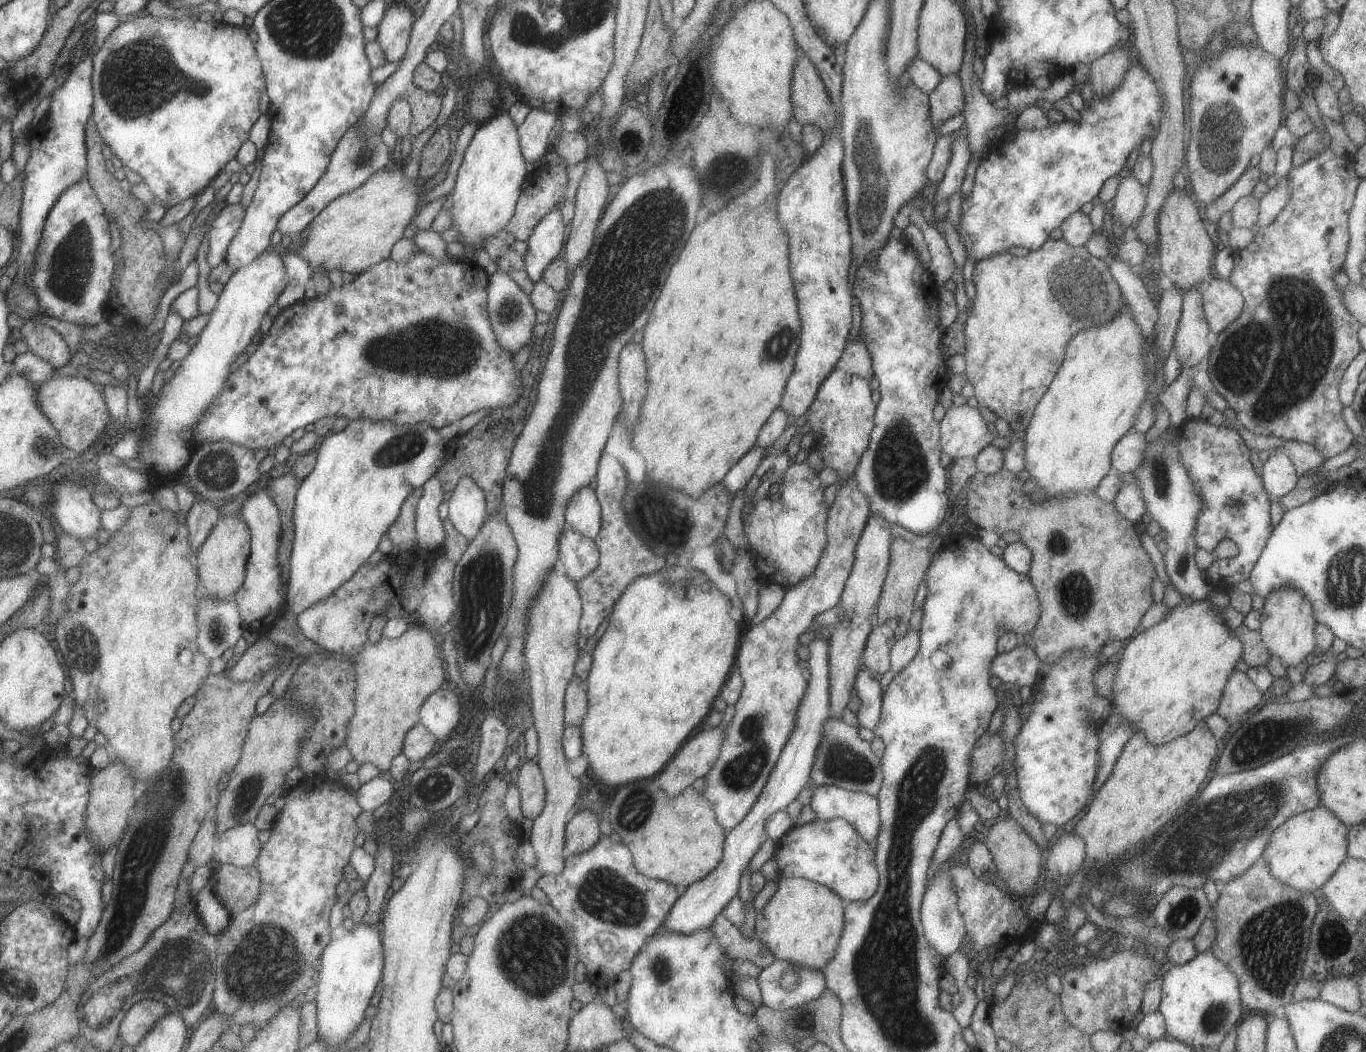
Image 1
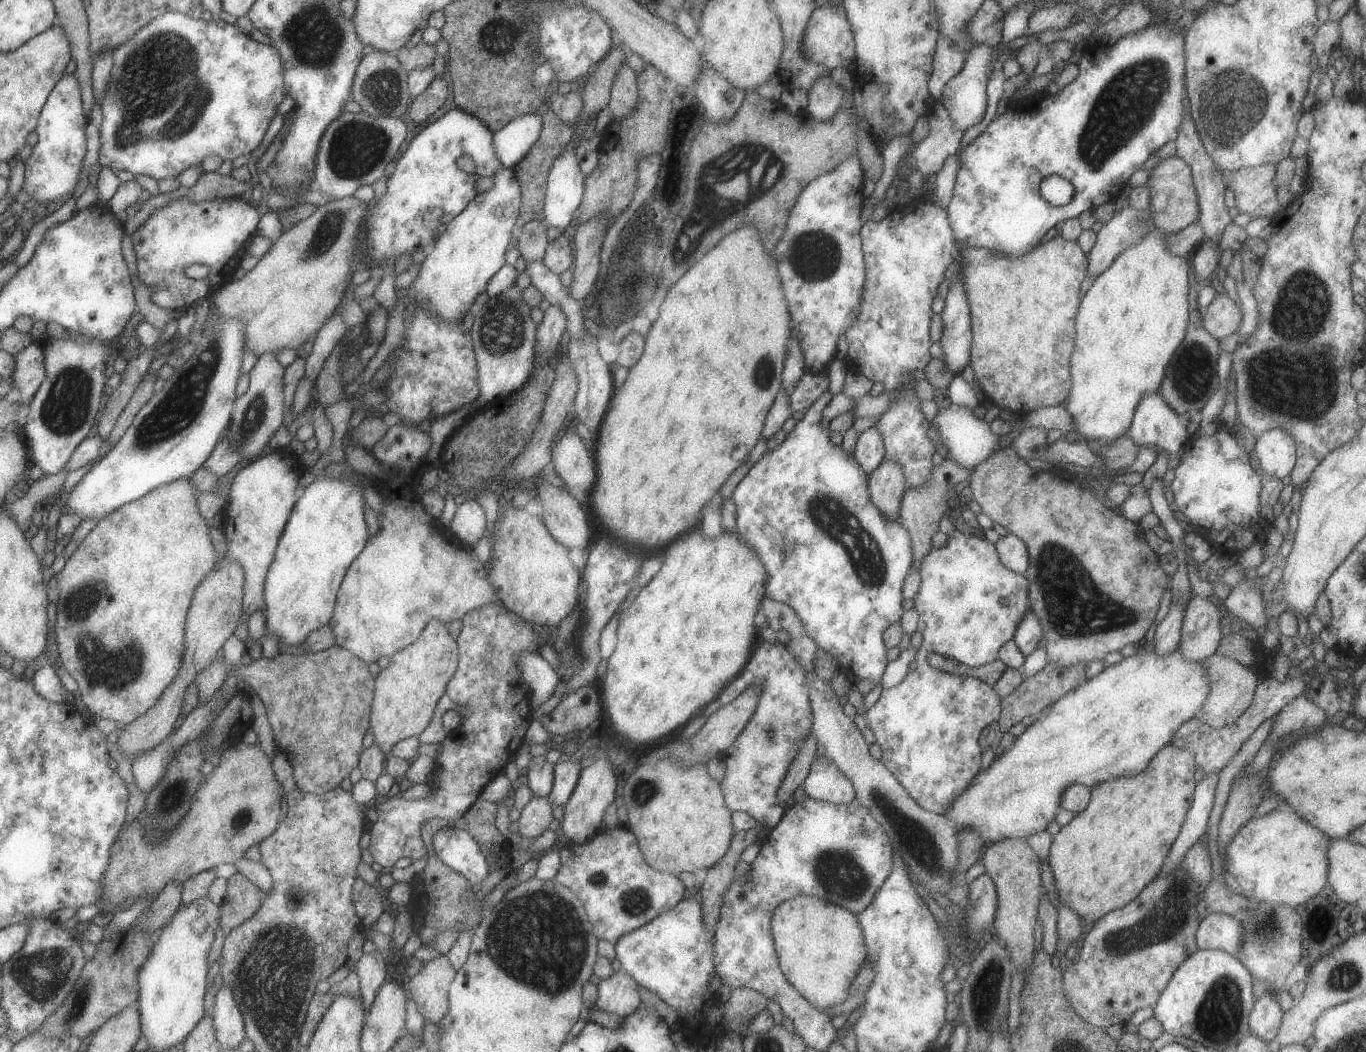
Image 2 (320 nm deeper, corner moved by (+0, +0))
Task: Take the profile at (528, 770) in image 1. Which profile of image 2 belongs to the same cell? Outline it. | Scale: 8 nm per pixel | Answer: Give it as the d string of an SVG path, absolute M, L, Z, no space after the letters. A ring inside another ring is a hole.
M534 794L521 812L517 822L520 824L519 834L524 838L537 838L552 825L553 807L547 797Z

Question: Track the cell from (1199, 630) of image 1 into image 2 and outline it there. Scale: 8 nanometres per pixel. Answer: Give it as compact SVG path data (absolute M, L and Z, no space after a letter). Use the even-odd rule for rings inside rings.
M1180 646L1168 654L1168 656L1160 656L1156 650L1151 647L1141 647L1139 653L1130 658L1124 658L1122 662L1118 662L1113 666L1104 668L1098 676L1090 678L1085 684L1080 687L1076 687L1074 691L1068 692L1065 696L1062 696L1054 705L1051 706L1050 710L1046 713L1042 713L1039 716L1031 719L1028 722L1028 728L1024 734L1016 737L1014 744L1002 754L998 756L996 760L986 768L986 770L980 770L979 774L976 774L976 778L970 780L970 784L966 786L965 792L962 792L954 802L952 806L946 810L946 814L942 816L942 819L956 822L958 831L962 828L974 828L982 838L993 844L994 842L1000 842L1006 838L1022 838L1026 839L1028 836L1036 833L1046 831L1048 825L1056 819L1057 814L1060 812L1060 802L1062 802L1062 794L1068 786L1072 784L1084 784L1091 790L1100 782L1108 780L1108 778L1121 778L1126 776L1136 776L1140 774L1142 770L1145 770L1150 761L1156 756L1161 749L1171 744L1174 734L1178 732L1178 728L1194 718L1194 714L1198 712L1206 698L1210 694L1210 680L1208 680L1208 672L1204 668L1202 662L1194 662L1194 660L1186 660L1182 654L1180 654Z

